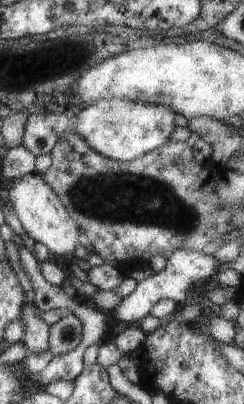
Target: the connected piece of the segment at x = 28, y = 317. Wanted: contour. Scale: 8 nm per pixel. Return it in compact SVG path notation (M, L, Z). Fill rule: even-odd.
M26 298L26 303L21 309L21 319L25 324L25 335L23 336L23 341L27 347L28 353L40 353L49 349L49 326L40 318L39 309L36 307L34 302L28 302Z

